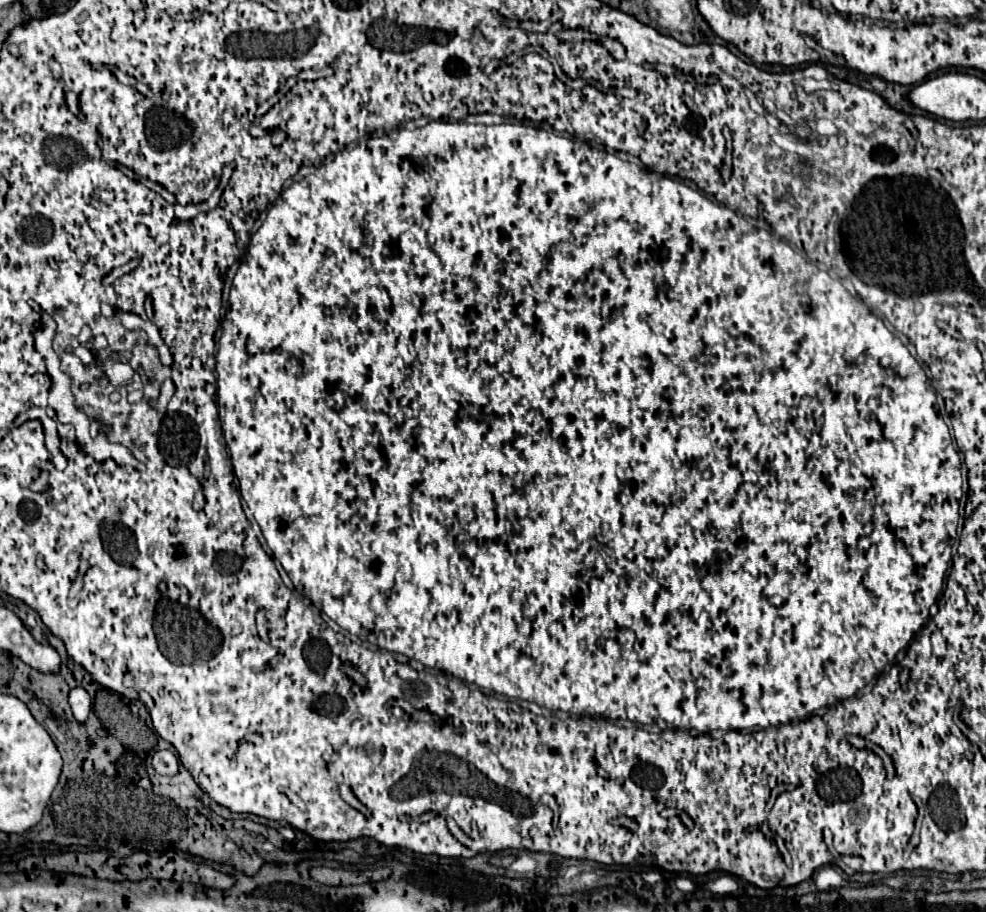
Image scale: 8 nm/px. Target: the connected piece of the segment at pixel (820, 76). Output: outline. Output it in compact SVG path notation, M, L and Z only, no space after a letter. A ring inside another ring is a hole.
M811 64L806 70L806 78L813 78L817 81L822 80L830 80L830 81L837 81L837 79L828 73L826 68L821 64Z

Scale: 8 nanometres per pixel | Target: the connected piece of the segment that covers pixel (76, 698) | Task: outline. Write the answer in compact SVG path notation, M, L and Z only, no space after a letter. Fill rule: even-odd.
M73 688L71 694L69 694L69 704L71 704L73 716L79 722L85 722L87 716L89 716L89 710L91 710L91 698L89 698L89 694L83 688Z

